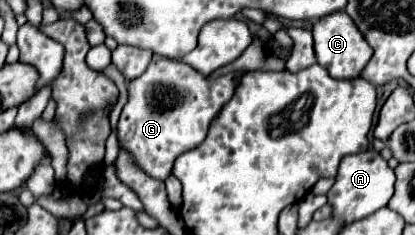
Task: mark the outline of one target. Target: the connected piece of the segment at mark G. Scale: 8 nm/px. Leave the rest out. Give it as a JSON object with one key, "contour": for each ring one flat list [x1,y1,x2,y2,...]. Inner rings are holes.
{"contour":[[161,58,151,62,143,76,129,82,129,100,119,118,119,146,127,148,149,176,165,180,177,156,205,140,211,120,231,100,241,76,243,72,233,72,211,82,181,60],[163,94,165,100,161,104,159,98]]}

